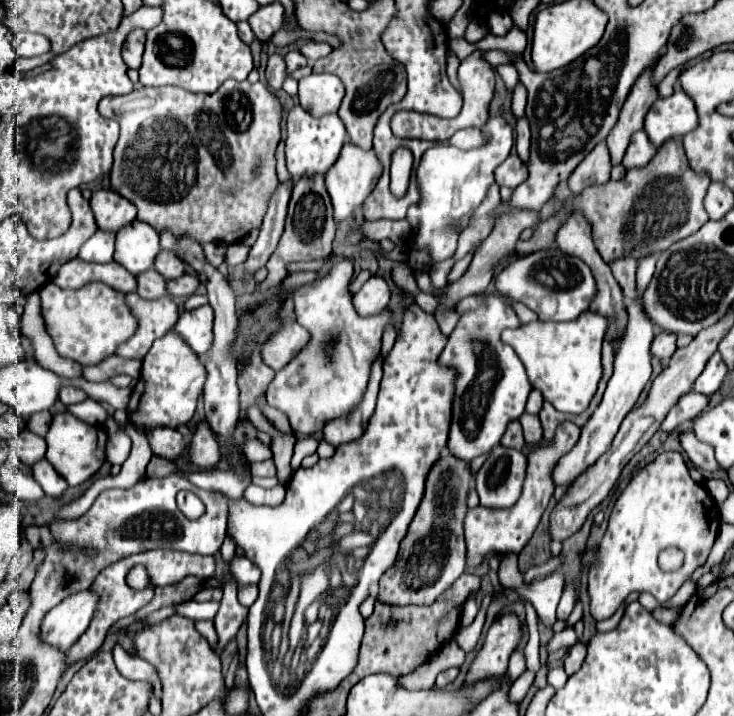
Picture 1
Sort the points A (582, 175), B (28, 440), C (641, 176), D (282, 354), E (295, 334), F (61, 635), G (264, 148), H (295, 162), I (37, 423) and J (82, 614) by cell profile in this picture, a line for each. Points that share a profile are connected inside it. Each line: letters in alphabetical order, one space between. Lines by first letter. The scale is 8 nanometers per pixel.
A
B
C
D E
F J
G
H
I

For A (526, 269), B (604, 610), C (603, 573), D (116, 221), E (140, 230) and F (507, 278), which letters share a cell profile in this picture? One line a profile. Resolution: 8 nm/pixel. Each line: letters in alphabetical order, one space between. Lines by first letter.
A F
B C
D
E

